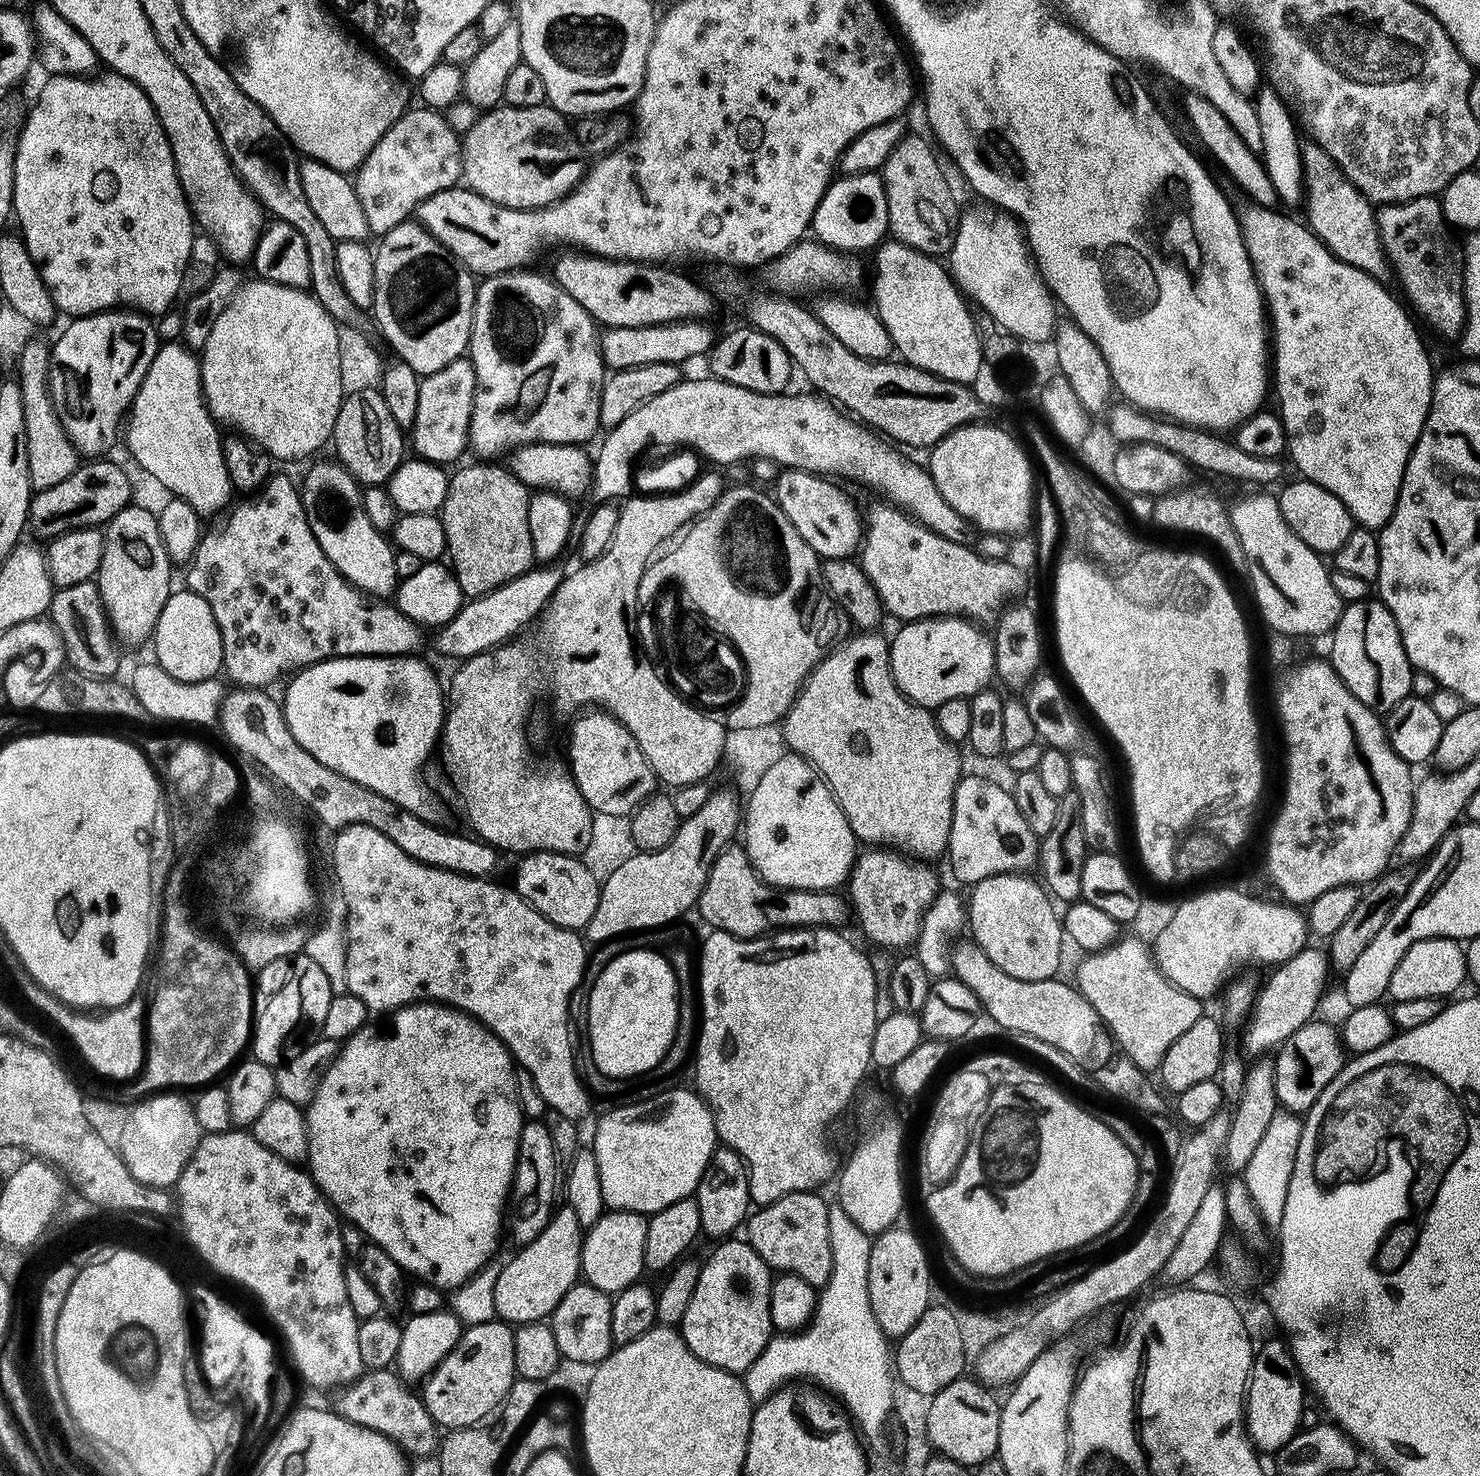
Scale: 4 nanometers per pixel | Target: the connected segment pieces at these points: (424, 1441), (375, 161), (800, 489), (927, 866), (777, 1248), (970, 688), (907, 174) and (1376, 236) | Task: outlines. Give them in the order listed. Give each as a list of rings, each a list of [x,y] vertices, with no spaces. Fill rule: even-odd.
[[[365,1371],[353,1384],[339,1389],[334,1410],[342,1418],[382,1434],[409,1457],[433,1455],[438,1448],[438,1425],[430,1418],[423,1399],[407,1388],[395,1371]]]
[[[427,106],[409,107],[396,119],[394,126],[382,134],[382,138],[370,150],[354,173],[358,200],[362,204],[371,233],[383,234],[407,221],[424,200],[447,188],[457,187],[462,180],[462,140],[448,125],[439,111]]]
[[[789,468],[781,471],[774,483],[774,499],[782,514],[790,518],[794,530],[798,530],[817,557],[825,561],[846,560],[861,547],[866,524],[855,502],[831,482],[834,483],[823,475]]]
[[[872,846],[867,850],[861,851],[859,855],[856,857],[856,862],[852,866],[852,874],[848,877],[846,881],[846,889],[848,888],[848,892],[846,891],[847,899],[850,901],[851,911],[854,913],[854,920],[856,916],[856,920],[860,923],[860,928],[864,931],[864,936],[869,940],[872,944],[877,944],[880,948],[904,948],[900,950],[908,950],[908,948],[917,943],[920,939],[920,934],[923,930],[923,926],[925,923],[925,916],[927,915],[929,909],[932,907],[932,904],[935,903],[936,897],[940,895],[942,891],[942,885],[940,885],[940,880],[936,877],[936,872],[932,869],[933,865],[931,863],[925,862],[919,858],[913,858],[899,850],[893,850],[888,846]]]
[[[819,1191],[791,1192],[772,1204],[757,1207],[746,1221],[746,1239],[777,1273],[789,1272],[806,1278],[817,1290],[823,1289],[832,1277],[832,1243],[830,1242],[829,1201],[820,1197]]]
[[[930,616],[927,620],[913,620],[911,622],[904,622],[899,625],[900,629],[896,632],[896,637],[891,637],[890,647],[888,653],[890,654],[890,662],[892,663],[892,677],[896,679],[897,686],[900,687],[900,693],[908,697],[914,704],[919,704],[922,708],[935,710],[942,702],[950,702],[950,698],[962,698],[968,700],[974,694],[978,694],[986,687],[993,683],[996,676],[995,666],[995,650],[993,648],[993,641],[990,639],[989,633],[984,633],[973,621],[967,618],[958,616]]]
[[[904,135],[882,167],[886,198],[889,200],[888,232],[897,241],[916,251],[935,258],[944,258],[951,253],[954,246],[962,208],[956,205],[956,196],[944,177],[944,168],[936,157],[937,149],[933,141],[925,136]]]
[[[1315,142],[1305,143],[1301,150],[1304,167],[1302,196],[1304,208],[1308,211],[1306,223],[1318,239],[1333,252],[1339,260],[1375,276],[1377,280],[1387,281],[1390,276],[1388,255],[1380,240],[1380,230],[1376,221],[1377,209],[1346,178],[1346,174],[1336,165],[1334,158],[1326,154]]]

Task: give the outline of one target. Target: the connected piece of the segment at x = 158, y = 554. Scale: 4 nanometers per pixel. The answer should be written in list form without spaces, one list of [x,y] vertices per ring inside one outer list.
[[[133,502],[118,510],[103,529],[102,562],[94,577],[107,623],[121,645],[151,641],[158,614],[162,614],[162,606],[166,606],[174,591],[174,562],[162,542],[157,513],[153,509],[151,512],[148,508],[139,508],[138,504]]]

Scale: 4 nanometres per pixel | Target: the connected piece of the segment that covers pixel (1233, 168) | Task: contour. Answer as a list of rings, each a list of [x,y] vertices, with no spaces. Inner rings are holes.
[[[1191,90],[1185,91],[1183,94],[1185,95],[1184,112],[1188,115],[1188,120],[1192,123],[1197,138],[1204,143],[1213,158],[1224,167],[1228,174],[1227,179],[1235,184],[1237,189],[1253,204],[1263,208],[1276,208],[1282,196],[1270,182],[1270,176],[1257,149],[1246,146],[1246,142],[1242,142],[1238,130],[1234,130],[1234,126],[1230,126],[1226,114],[1222,114],[1222,110],[1218,110],[1218,106],[1214,106],[1214,102],[1210,102],[1205,96],[1200,96]]]

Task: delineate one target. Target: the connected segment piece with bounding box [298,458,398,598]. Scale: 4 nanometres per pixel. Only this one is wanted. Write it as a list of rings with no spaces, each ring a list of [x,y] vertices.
[[[329,458],[314,465],[305,474],[304,485],[301,483],[298,491],[314,538],[332,565],[369,597],[391,597],[398,585],[396,552],[389,537],[368,516],[363,506],[361,485],[344,469],[343,464]]]

